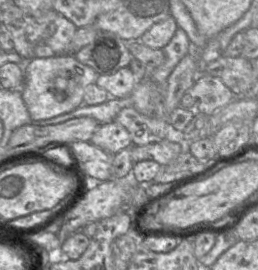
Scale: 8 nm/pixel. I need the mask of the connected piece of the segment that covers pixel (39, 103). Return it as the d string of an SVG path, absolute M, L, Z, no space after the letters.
M74 54L35 58L26 61L24 82L20 89L23 101L33 120L45 120L69 113L83 104L85 89L100 76L94 69L79 62Z

